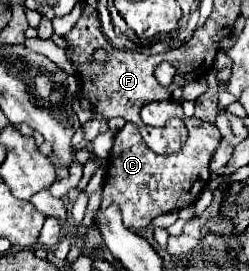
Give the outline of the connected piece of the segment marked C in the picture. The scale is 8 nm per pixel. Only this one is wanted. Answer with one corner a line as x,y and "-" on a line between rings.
184,117
184,123
188,127
188,141
178,153
172,155
152,153
132,123
126,123
124,129
116,133
104,175
102,207
112,203
120,205
126,227
130,229
148,227
154,217
186,207
186,203
196,201
198,195
204,191
210,179
208,163
222,135
216,125
210,125
196,117

